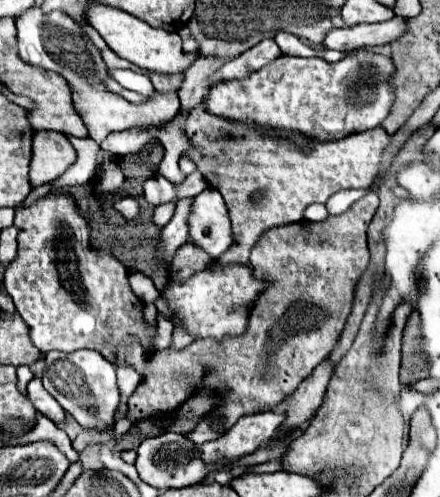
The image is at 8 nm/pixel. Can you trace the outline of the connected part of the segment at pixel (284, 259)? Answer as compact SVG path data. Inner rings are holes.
M367 192L361 200L351 204L345 214L329 216L321 222L277 226L263 232L251 250L249 262L255 270L255 276L267 278L273 284L257 298L257 304L249 316L249 328L245 336L225 338L223 342L215 342L209 338L195 340L183 350L155 352L153 360L149 360L149 372L129 398L127 418L131 418L131 422L137 422L139 418L145 418L149 414L173 413L185 400L189 400L189 388L193 388L193 392L197 392L197 388L221 392L221 408L205 416L205 420L201 420L201 424L197 424L197 428L189 434L189 438L197 446L201 446L207 440L223 436L241 416L273 410L287 396L291 396L301 386L301 382L313 374L317 364L325 362L339 344L341 332L353 308L359 278L369 266L367 226L373 220L377 208L379 196L375 192Z

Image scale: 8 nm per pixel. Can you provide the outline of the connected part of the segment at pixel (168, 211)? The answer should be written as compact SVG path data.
M175 202L157 206L155 212L153 212L153 224L157 224L159 228L163 228L163 226L169 222L169 218L173 216L173 212L175 212Z

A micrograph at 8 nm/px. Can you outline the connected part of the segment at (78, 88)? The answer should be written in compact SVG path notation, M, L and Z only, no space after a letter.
M29 8L25 10L19 18L15 18L17 22L17 50L19 50L19 58L25 62L25 64L39 64L41 68L45 70L55 70L59 72L67 82L69 86L73 88L73 100L75 100L75 108L81 116L85 116L85 124L89 128L89 136L100 145L111 132L121 132L121 130L129 130L129 128L137 128L137 126L163 126L165 122L173 120L180 107L177 91L170 93L156 93L153 98L149 98L147 102L143 104L133 104L117 94L111 94L105 86L103 86L103 80L109 76L109 70L105 68L103 60L101 60L101 54L99 50L95 48L95 44L81 32L81 28L65 14L61 12L51 12L51 14L43 14L41 8Z

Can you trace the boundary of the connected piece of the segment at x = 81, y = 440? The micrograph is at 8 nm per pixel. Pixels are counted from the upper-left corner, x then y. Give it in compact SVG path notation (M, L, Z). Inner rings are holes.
M115 426L106 432L85 429L73 440L73 448L75 448L77 452L81 452L81 450L85 450L89 444L106 443L109 442L109 440L115 440Z

